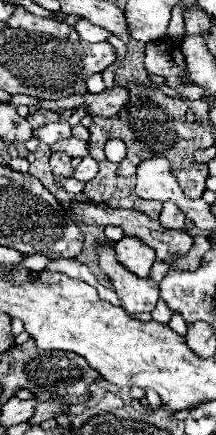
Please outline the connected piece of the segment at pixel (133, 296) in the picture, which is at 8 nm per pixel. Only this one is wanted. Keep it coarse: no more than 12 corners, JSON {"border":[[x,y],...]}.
{"border":[[110,246],[96,254],[120,306],[130,316],[152,312],[158,284],[138,278],[116,260]]}

